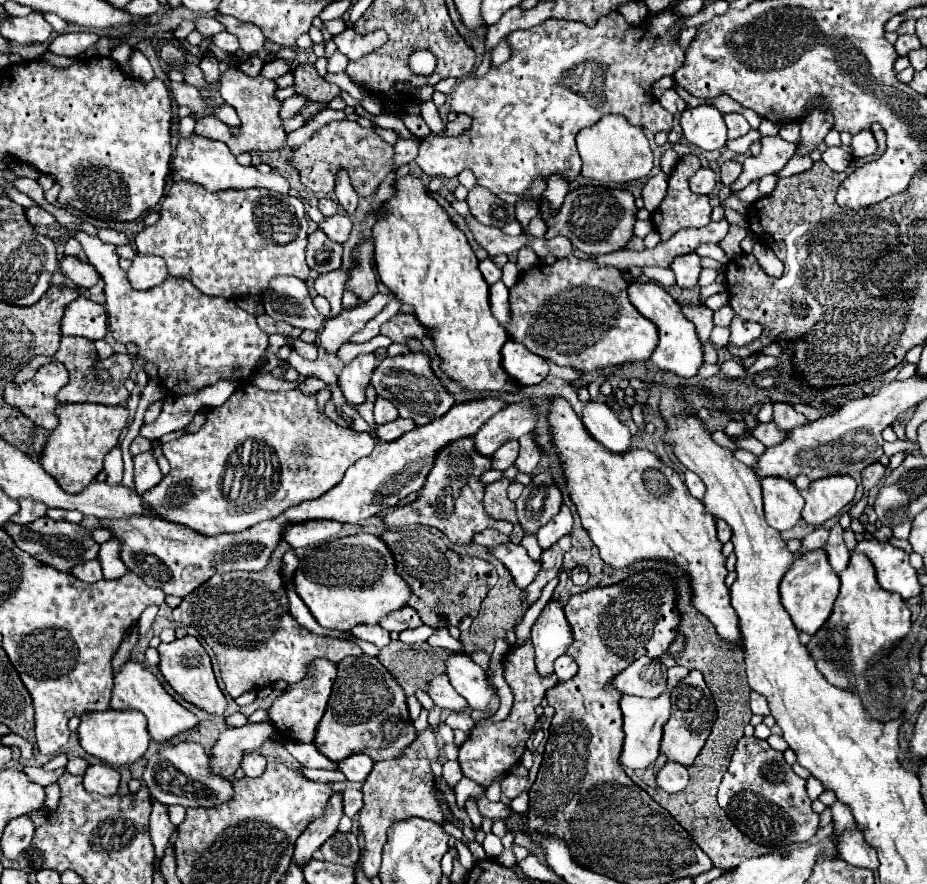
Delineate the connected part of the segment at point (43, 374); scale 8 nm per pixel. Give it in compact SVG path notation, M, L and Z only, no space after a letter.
M51 360L39 372L23 384L7 384L3 396L7 404L17 406L35 426L55 430L59 418L55 416L55 408L59 406L57 392L67 384L69 372L57 362Z

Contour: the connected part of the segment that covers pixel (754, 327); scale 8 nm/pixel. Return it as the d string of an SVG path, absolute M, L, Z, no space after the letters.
M739 316L733 318L731 322L731 336L729 336L729 346L747 346L753 340L761 336L761 326L753 322L743 322Z

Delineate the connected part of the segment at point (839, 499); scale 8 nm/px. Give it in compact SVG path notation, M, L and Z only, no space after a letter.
M829 476L811 482L807 492L801 492L805 498L803 520L815 526L823 524L855 498L855 490L857 482L851 476Z

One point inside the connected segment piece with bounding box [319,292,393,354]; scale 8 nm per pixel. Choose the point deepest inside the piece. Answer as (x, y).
(337, 330)

